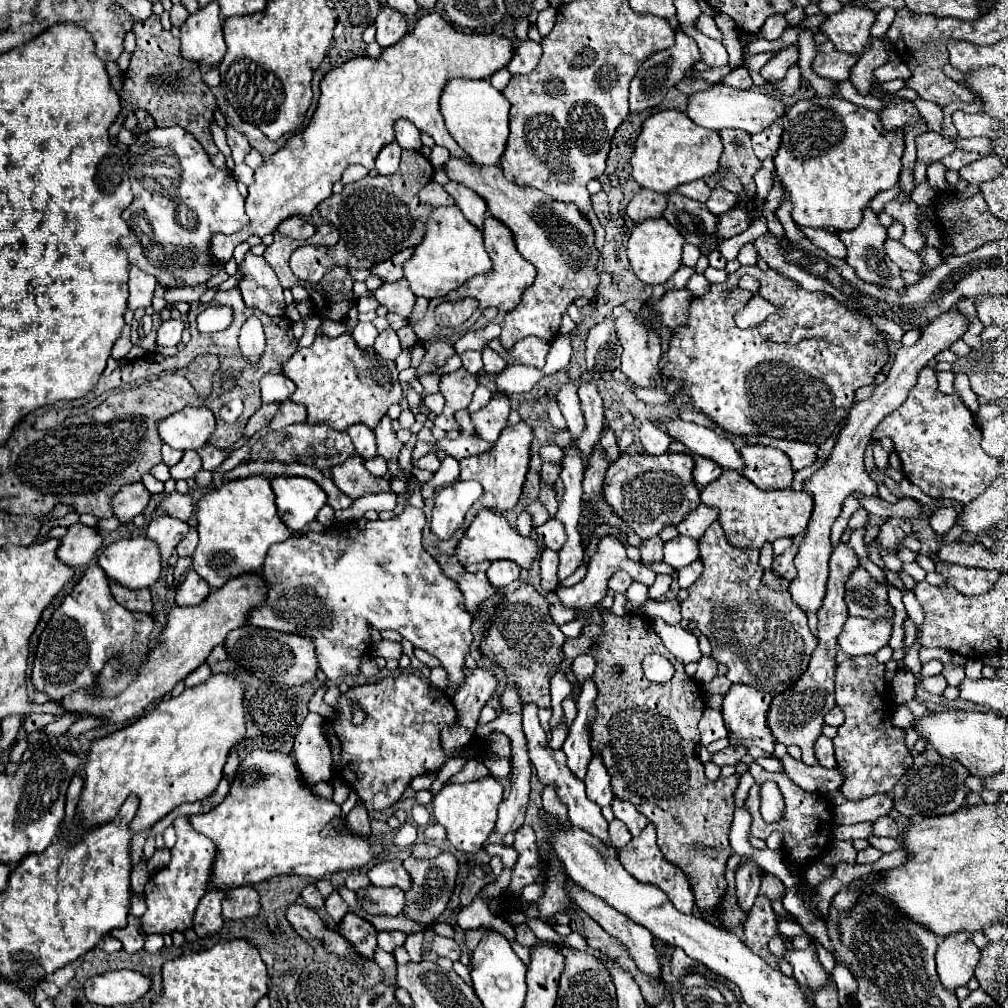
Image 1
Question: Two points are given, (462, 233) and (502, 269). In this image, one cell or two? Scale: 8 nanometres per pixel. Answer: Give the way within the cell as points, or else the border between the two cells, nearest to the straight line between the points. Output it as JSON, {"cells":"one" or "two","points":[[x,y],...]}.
{"cells":"two","points":[[430,300],[445,297],[450,291],[466,283],[468,279],[491,271],[493,263],[486,251],[482,230]]}

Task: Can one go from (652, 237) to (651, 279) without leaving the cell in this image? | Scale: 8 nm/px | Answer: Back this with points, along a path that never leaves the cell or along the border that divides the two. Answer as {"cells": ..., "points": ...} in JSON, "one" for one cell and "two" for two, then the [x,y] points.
{"cells":"one","points":[[650,258]]}

